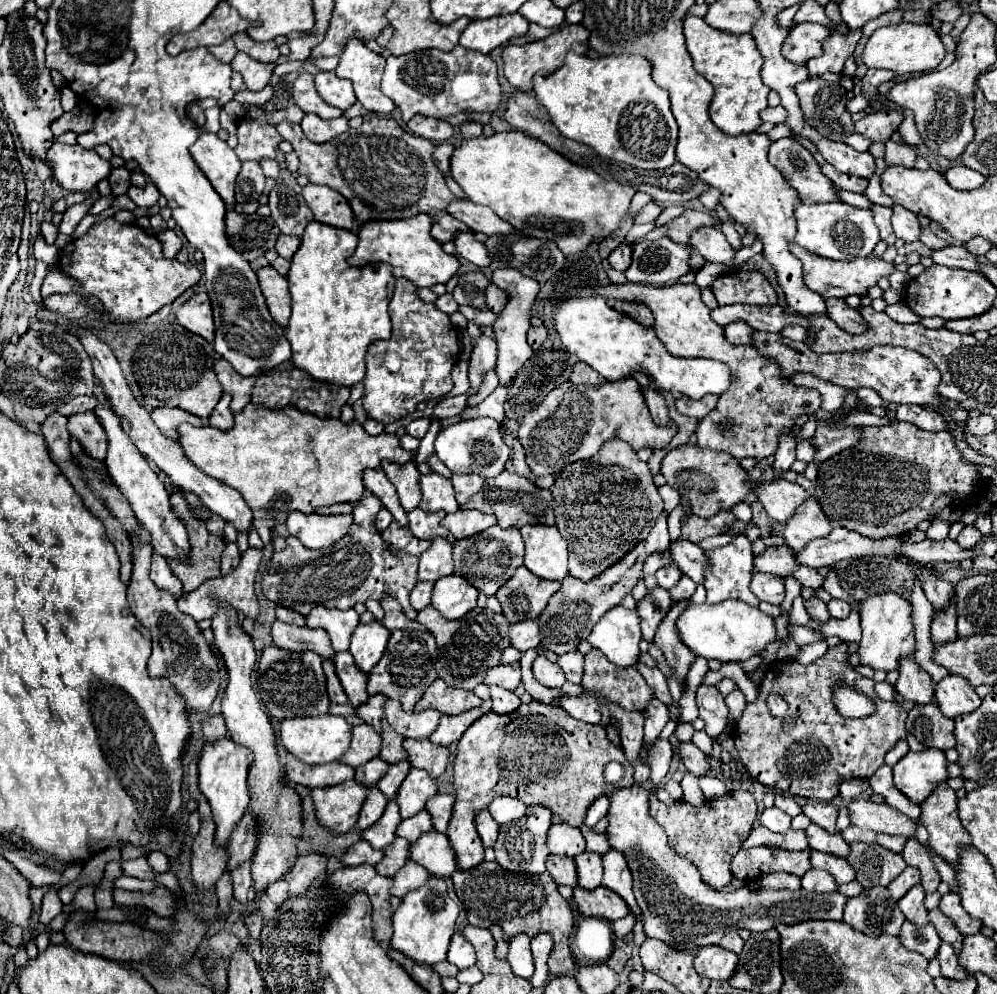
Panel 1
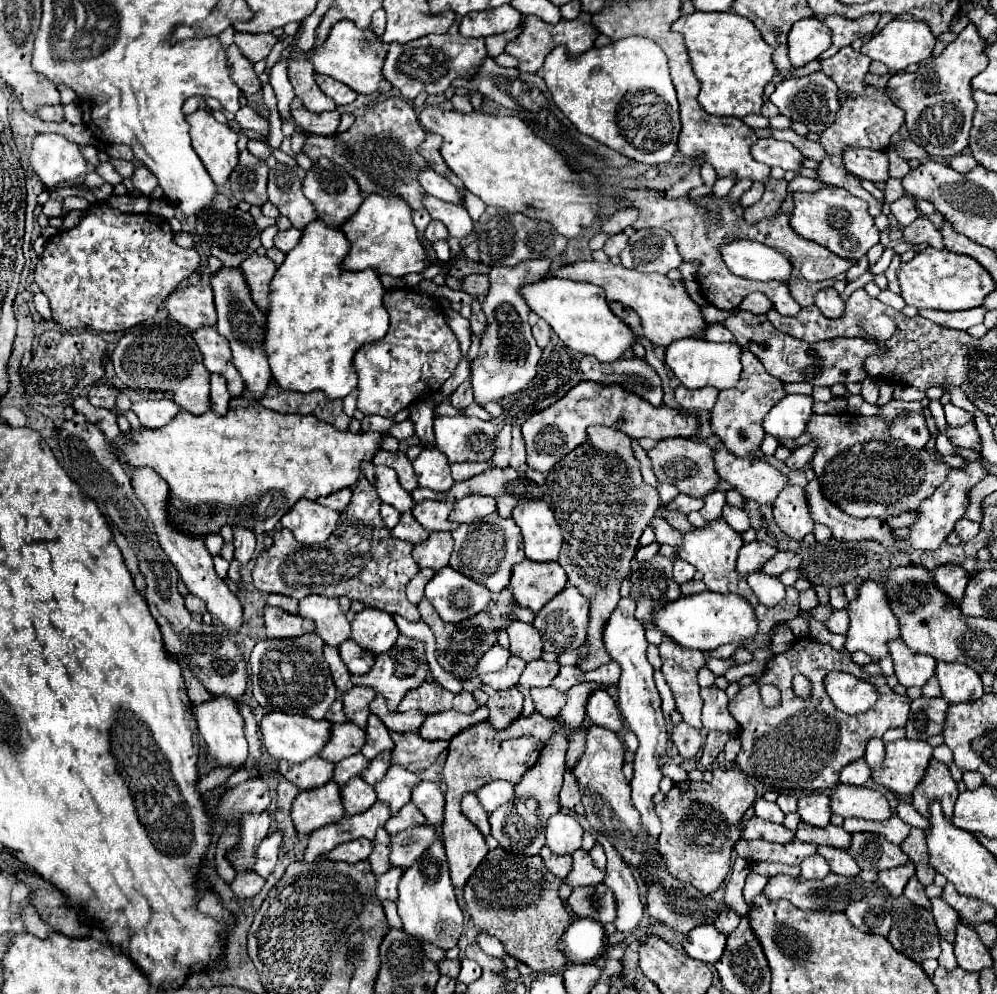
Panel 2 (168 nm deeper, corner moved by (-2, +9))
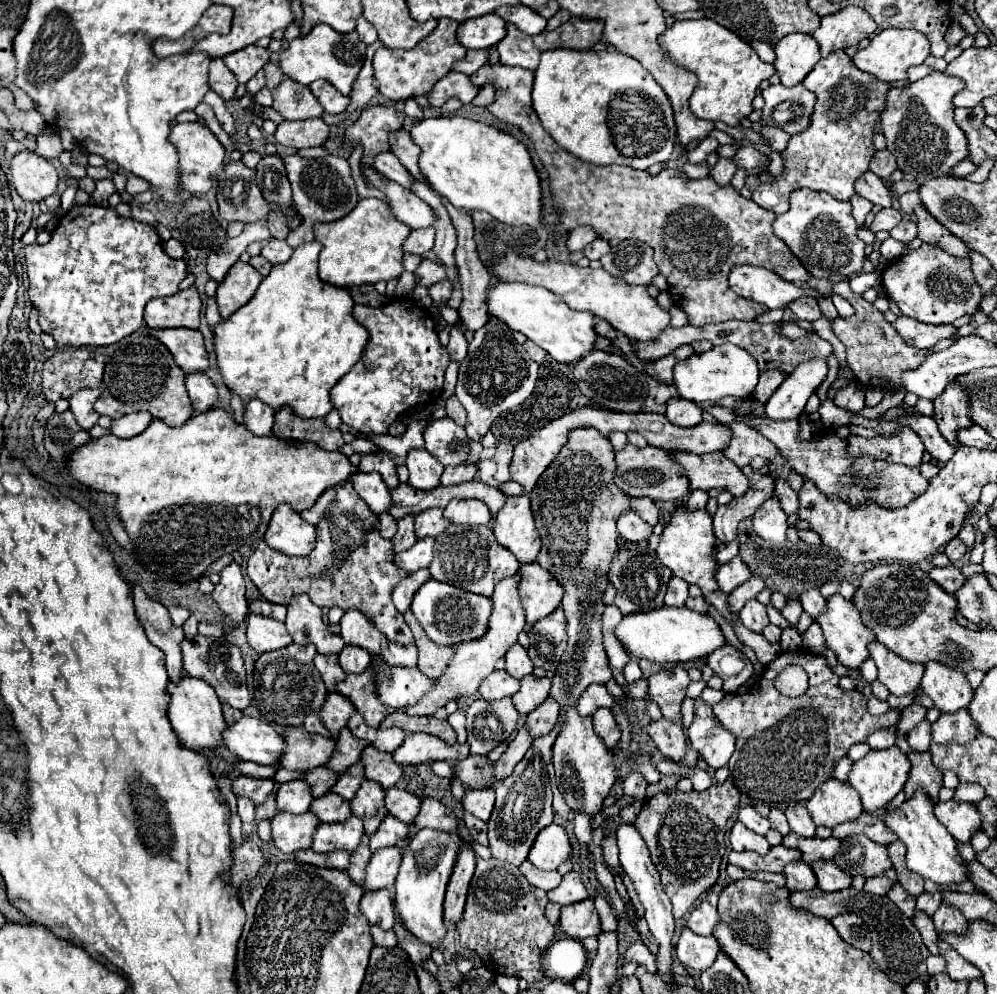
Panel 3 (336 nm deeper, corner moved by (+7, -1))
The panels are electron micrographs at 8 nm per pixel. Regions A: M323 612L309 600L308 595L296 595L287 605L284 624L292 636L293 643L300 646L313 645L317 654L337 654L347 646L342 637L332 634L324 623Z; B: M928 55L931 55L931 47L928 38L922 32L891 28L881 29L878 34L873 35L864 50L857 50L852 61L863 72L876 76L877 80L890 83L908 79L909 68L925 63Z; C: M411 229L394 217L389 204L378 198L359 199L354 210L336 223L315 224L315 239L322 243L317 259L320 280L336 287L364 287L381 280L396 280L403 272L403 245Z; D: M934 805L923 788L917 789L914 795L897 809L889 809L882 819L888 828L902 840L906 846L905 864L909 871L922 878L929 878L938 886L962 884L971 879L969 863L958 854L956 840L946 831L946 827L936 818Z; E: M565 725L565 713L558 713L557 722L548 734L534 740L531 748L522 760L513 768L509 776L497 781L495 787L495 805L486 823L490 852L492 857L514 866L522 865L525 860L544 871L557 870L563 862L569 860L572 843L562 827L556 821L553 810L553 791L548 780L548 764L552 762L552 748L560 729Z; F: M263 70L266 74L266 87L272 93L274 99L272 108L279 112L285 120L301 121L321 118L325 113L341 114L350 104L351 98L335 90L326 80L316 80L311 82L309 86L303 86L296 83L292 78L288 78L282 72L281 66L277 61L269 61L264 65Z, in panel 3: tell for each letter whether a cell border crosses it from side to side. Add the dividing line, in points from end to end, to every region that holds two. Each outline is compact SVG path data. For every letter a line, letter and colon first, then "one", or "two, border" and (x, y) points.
A: one
B: one
C: one
D: one
E: two, border (555, 821), (553, 820), (546, 825), (535, 836), (527, 858)
F: two, border (309, 86), (309, 90), (325, 112)

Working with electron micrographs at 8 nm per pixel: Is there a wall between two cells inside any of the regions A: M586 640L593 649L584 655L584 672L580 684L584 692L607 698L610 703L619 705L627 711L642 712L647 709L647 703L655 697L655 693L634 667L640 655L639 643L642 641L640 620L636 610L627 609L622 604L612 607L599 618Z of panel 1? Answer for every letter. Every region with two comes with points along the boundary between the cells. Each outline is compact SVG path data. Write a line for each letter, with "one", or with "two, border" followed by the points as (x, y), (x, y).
A: two, border (593, 648), (598, 648), (616, 665), (633, 666)

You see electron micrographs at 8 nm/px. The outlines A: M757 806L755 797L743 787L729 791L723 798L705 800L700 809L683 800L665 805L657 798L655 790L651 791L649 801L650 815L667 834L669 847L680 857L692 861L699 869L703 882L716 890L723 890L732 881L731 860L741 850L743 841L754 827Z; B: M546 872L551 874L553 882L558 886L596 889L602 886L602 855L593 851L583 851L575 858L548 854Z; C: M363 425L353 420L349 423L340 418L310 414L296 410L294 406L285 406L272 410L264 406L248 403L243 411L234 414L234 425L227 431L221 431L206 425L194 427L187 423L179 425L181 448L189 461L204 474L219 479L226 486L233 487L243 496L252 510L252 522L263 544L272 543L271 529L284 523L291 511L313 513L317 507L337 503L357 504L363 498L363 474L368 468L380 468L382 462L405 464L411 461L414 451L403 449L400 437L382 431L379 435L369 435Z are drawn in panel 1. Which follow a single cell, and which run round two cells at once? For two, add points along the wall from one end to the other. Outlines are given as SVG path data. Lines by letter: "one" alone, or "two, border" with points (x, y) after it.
A: one
B: two, border (574, 858), (577, 872), (578, 886)
C: one

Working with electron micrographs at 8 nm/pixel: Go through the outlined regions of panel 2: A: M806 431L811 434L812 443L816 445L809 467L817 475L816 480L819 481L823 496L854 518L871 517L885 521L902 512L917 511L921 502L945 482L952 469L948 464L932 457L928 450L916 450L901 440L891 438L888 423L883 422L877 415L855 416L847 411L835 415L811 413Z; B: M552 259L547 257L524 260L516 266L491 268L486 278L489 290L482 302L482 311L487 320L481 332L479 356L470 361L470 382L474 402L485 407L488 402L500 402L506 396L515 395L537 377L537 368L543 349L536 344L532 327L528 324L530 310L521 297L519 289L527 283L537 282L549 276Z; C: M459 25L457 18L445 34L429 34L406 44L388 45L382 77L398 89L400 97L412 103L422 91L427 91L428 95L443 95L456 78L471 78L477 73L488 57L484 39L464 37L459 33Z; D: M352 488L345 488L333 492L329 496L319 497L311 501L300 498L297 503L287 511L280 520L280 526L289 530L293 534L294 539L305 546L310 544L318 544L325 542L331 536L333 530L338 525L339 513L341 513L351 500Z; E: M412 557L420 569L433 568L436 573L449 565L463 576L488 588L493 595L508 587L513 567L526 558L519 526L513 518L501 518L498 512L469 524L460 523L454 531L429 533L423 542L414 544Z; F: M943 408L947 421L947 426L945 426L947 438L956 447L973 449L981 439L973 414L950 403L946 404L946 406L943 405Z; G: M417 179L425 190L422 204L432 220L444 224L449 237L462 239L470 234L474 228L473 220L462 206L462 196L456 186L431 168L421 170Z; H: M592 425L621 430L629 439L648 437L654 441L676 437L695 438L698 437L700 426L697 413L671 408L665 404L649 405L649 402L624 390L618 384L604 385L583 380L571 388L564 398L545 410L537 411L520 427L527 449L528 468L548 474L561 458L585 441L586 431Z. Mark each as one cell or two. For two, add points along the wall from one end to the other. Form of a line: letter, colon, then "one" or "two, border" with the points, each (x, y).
A: one
B: one
C: one
D: two, border (313, 501), (327, 507), (340, 512)
E: two, border (451, 531), (453, 547), (448, 560), (449, 564)
F: two, border (947, 425), (957, 426), (966, 423), (975, 425)
G: two, border (425, 193), (444, 201), (461, 205)
H: one

